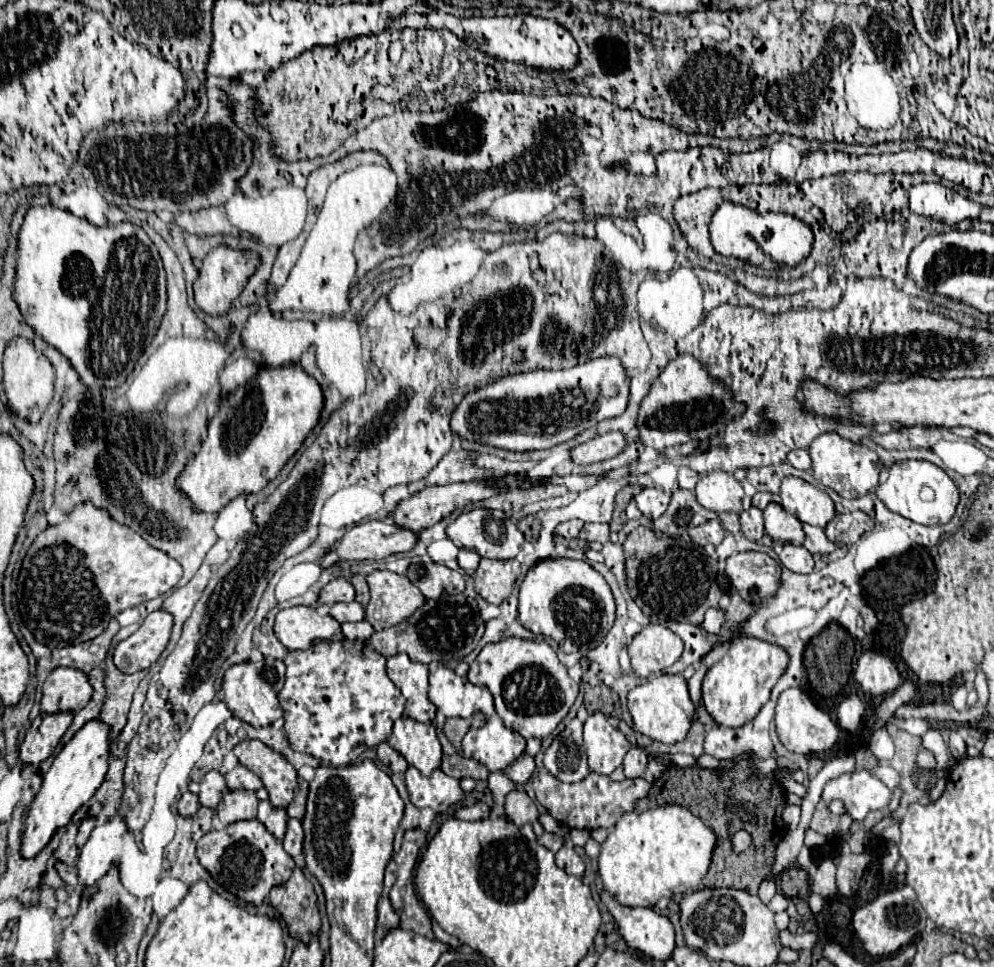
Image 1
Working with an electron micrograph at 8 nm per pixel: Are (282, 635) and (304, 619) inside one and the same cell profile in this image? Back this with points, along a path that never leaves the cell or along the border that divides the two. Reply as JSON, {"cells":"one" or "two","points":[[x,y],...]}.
{"cells":"one","points":[[293,627]]}

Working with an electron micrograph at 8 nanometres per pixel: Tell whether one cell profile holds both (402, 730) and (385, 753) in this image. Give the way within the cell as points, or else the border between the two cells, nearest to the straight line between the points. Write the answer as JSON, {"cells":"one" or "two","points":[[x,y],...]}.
{"cells":"two","points":[[387,742],[391,747],[393,747],[393,749],[395,749],[395,751],[398,751],[407,760],[407,763],[410,766]]}

